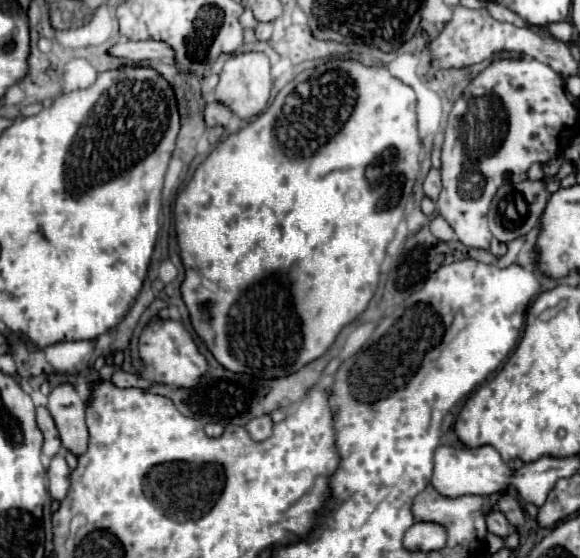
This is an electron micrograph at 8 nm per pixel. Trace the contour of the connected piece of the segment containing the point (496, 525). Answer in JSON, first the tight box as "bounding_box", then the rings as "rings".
{"bounding_box":[486,511,510,537],"rings":[[[492,511],[488,517],[486,517],[486,525],[488,525],[488,531],[492,531],[494,535],[498,537],[506,537],[510,533],[510,525],[508,525],[508,519],[502,511]]]}

